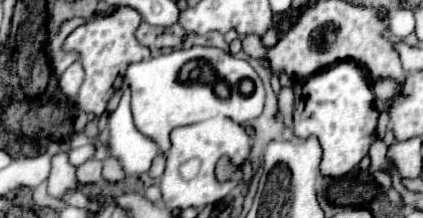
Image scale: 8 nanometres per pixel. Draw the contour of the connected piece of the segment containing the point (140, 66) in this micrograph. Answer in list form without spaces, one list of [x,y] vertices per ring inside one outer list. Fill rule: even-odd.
[[[192,47],[132,63],[126,71],[124,87],[132,91],[134,125],[142,135],[154,139],[162,153],[170,149],[170,133],[174,127],[200,123],[216,115],[226,115],[236,123],[246,123],[256,119],[264,105],[264,87],[258,73],[246,61],[216,47]],[[242,79],[254,83],[250,95],[240,91]],[[222,85],[224,95],[220,93]]]

